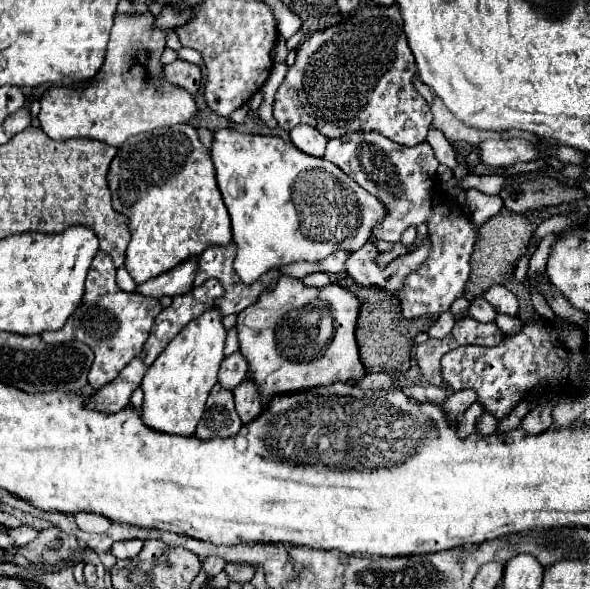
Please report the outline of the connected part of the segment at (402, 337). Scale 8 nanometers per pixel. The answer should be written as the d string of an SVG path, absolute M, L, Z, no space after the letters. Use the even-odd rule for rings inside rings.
M340 279L340 285L350 289L358 301L362 303L360 309L360 321L356 325L356 339L360 347L360 359L366 367L368 373L402 373L410 365L410 355L412 355L412 345L414 337L422 331L428 331L430 325L434 323L432 317L420 317L406 321L400 317L400 305L398 299L384 293L382 289L376 287L360 287L350 279ZM346 281L346 283L344 283Z

